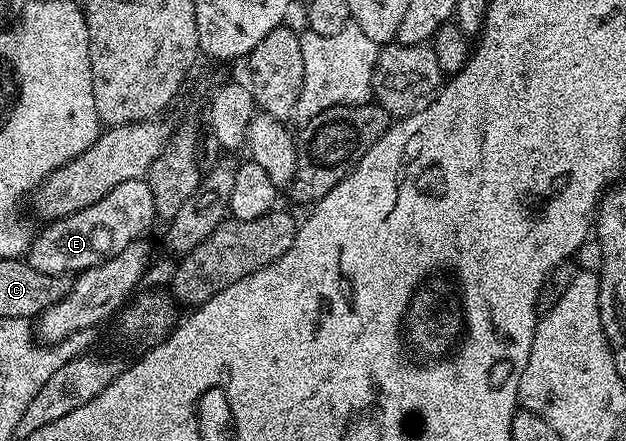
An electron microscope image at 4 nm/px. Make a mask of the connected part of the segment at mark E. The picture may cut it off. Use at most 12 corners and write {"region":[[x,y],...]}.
{"region":[[142,178],[47,223],[26,259],[79,274],[143,239],[156,219]]}

